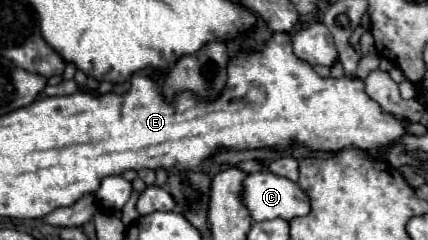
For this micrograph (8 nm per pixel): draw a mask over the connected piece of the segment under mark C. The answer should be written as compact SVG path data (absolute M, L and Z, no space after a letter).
M264 170L264 172L252 172L252 174L248 174L244 178L244 182L242 182L242 202L244 202L244 206L250 212L250 216L256 222L270 220L270 218L292 220L296 216L306 216L306 212L310 212L310 200L304 194L304 190L298 188L296 182L286 180L282 176L274 176L268 170Z

